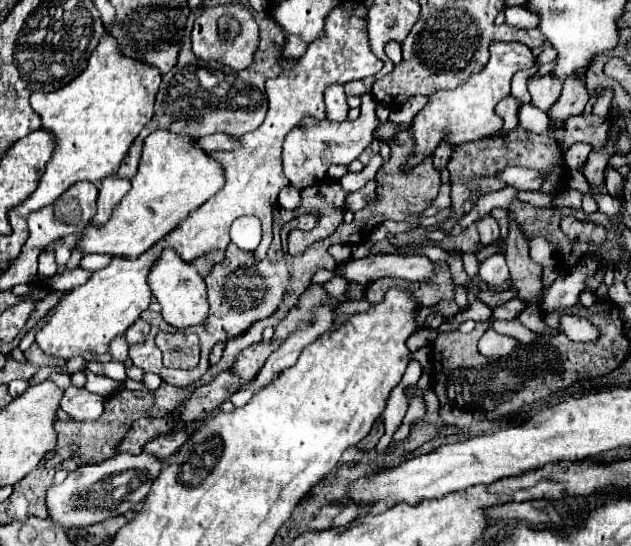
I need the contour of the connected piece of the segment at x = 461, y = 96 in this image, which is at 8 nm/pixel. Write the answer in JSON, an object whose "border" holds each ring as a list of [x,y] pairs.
{"border":[[[490,43],[490,61],[480,73],[472,75],[456,89],[436,91],[434,95],[430,95],[426,107],[414,117],[414,125],[410,127],[410,131],[416,141],[416,161],[430,155],[444,137],[448,137],[450,145],[458,145],[496,135],[504,125],[502,117],[494,113],[496,105],[502,99],[510,97],[510,81],[514,73],[532,67],[534,63],[536,55],[524,43]]]}

